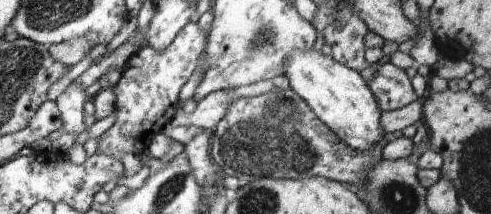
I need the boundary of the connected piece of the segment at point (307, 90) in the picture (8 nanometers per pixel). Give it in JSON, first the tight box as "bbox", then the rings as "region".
{"bbox":[284,51,385,151],"region":[[[294,51],[287,59],[284,75],[290,88],[309,106],[344,144],[367,151],[382,142],[385,132],[380,124],[382,112],[371,88],[358,71],[336,62],[321,51]]]}

